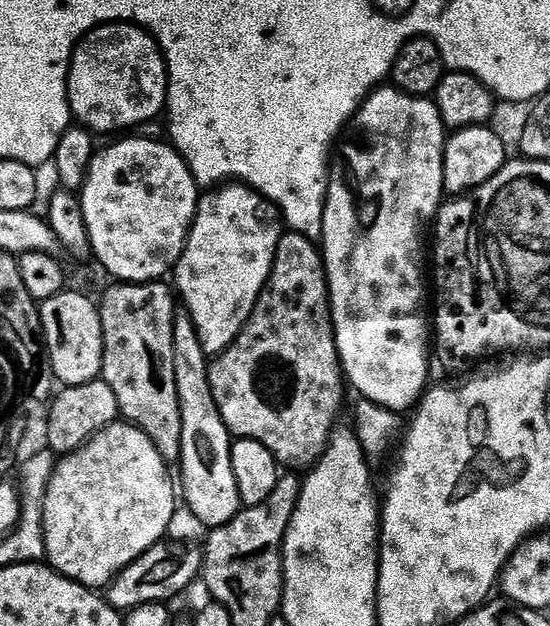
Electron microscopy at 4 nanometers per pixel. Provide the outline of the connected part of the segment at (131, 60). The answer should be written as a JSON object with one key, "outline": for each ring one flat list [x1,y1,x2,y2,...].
{"outline":[[107,24,90,31,74,48,74,58,70,62,68,96,70,113,81,125,95,135,110,134,113,130,130,132,133,126,142,126,166,109,166,57,158,47,158,42,148,31,133,24]]}

